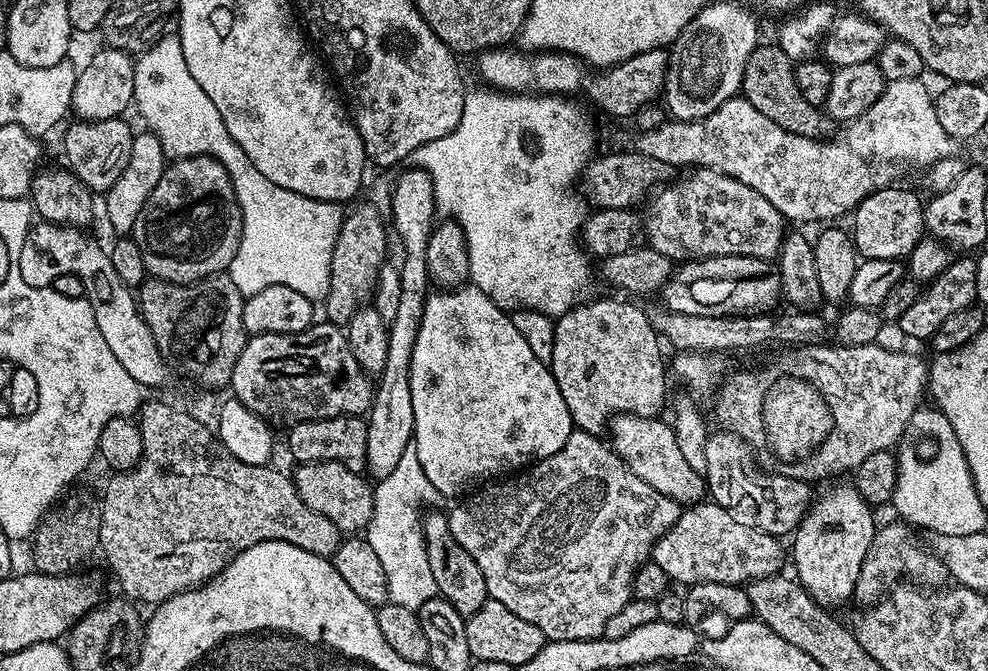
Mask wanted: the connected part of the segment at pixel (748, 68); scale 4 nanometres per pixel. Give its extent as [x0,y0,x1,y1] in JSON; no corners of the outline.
[740,43,834,140]

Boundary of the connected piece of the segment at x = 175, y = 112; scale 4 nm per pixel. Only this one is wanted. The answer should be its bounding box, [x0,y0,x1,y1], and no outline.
[132,34,345,302]

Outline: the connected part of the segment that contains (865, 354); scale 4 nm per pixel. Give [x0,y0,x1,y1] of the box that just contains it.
[816,343,929,474]

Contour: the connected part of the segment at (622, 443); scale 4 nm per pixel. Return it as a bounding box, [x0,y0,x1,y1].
[610,414,706,506]

